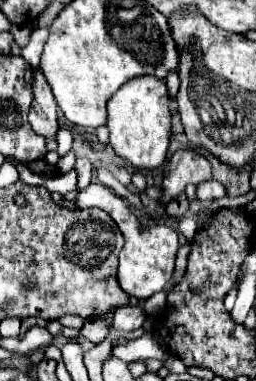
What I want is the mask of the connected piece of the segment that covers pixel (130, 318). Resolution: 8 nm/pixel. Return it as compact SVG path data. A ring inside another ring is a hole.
M125 306L125 308L119 308L115 312L111 328L121 330L121 332L133 332L133 330L141 328L145 317L146 314L141 306Z

